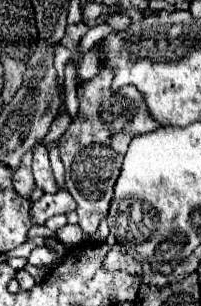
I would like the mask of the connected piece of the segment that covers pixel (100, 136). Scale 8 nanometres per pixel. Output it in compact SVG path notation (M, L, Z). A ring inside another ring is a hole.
M102 69L98 77L80 85L78 115L58 143L60 159L64 163L66 189L78 203L78 209L76 209L78 225L82 227L84 235L94 235L98 229L98 223L108 213L112 189L120 175L120 167L130 141L140 133L154 131L156 127L160 127L150 117L148 107L144 103L144 95L136 91L132 85L112 91L110 89L112 77L114 77L112 69Z

